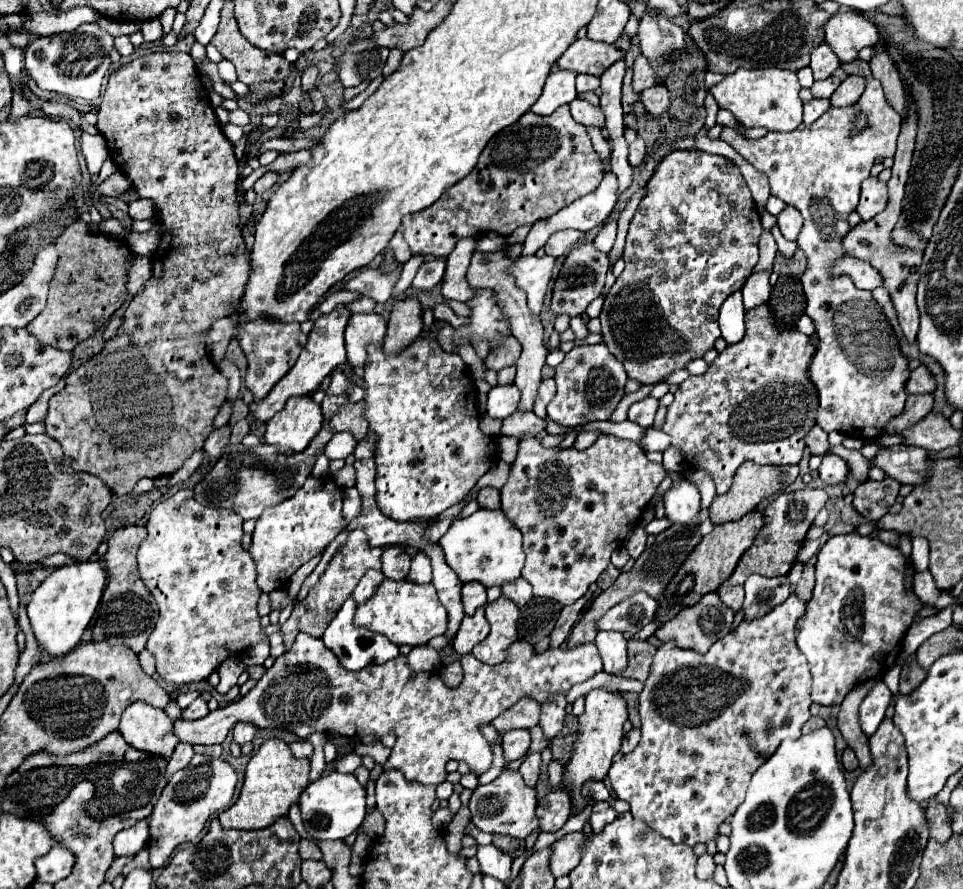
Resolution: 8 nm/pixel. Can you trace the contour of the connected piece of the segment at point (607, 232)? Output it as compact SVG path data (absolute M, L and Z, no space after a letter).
M611 216L611 220L605 222L603 230L597 234L595 238L595 246L601 250L601 252L609 252L613 242L615 242L615 230L617 230L617 220Z

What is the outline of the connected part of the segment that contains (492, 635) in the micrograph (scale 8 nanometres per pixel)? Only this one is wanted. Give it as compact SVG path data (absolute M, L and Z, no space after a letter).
M501 596L485 608L485 614L491 624L491 632L473 648L473 656L485 664L499 664L507 656L507 648L517 640L519 608Z

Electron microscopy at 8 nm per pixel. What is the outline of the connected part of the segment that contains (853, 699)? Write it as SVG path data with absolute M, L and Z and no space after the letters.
M869 680L863 682L861 686L857 686L853 692L849 692L841 704L839 716L837 716L837 728L841 730L845 742L849 748L855 750L859 766L865 770L867 766L871 766L871 754L869 754L869 738L861 732L859 728L859 704L863 700L863 696L873 688L877 680Z

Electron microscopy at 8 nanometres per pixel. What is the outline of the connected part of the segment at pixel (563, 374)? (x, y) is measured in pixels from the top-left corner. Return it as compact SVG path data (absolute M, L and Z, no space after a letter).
M605 344L573 348L555 372L557 394L547 404L547 416L561 426L581 426L593 420L609 420L625 395L627 372Z

